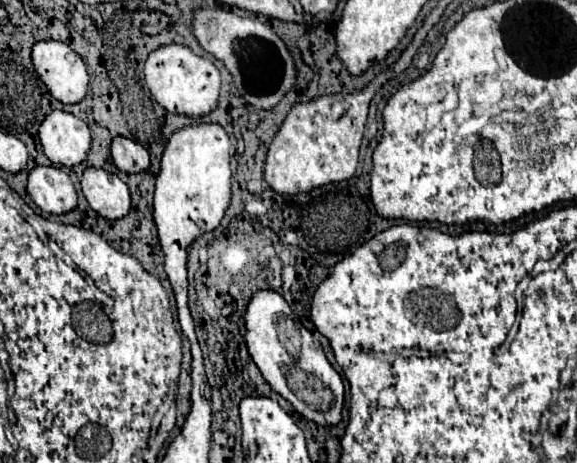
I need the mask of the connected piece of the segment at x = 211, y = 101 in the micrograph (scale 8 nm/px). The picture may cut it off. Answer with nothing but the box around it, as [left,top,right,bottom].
[143,43,221,117]

